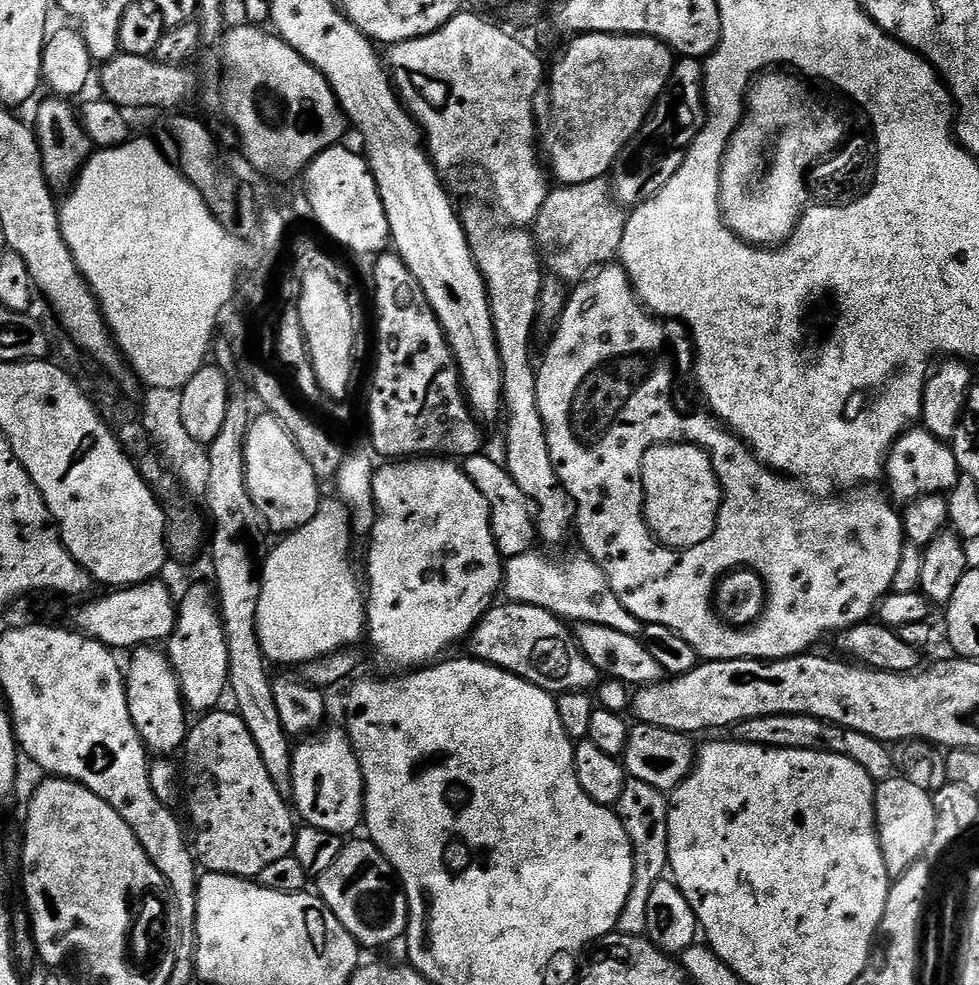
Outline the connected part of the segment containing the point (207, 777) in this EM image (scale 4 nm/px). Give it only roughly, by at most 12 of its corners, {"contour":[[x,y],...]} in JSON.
{"contour":[[246,722],[189,727],[182,780],[209,872],[259,878],[298,824]]}

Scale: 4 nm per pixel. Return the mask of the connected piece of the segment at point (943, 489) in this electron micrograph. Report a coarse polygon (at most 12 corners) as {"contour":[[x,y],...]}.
{"contour":[[922,426],[892,443],[886,480],[900,506],[951,492],[951,447]]}

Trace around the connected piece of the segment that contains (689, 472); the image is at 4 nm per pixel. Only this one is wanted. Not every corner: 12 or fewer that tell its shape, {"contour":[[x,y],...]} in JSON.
{"contour":[[648,448],[644,521],[664,547],[710,538],[722,493],[705,449]]}

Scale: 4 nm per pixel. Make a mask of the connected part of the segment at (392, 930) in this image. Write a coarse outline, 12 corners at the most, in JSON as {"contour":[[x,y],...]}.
{"contour":[[371,839],[318,877],[327,911],[365,949],[408,931],[408,893]]}

